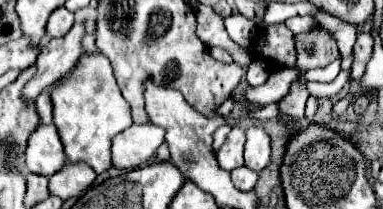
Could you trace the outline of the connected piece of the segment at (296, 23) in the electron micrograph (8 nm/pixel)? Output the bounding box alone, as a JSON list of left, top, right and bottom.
[287,16,319,34]

